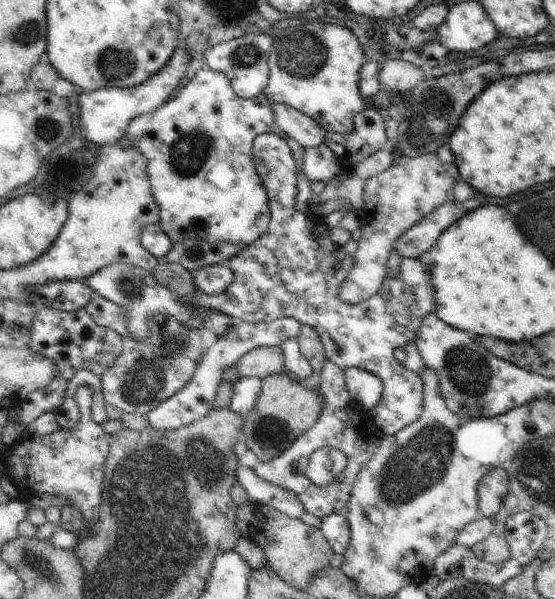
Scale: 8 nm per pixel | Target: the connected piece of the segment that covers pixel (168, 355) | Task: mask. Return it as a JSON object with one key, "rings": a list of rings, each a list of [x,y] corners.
{"rings":[[[95,295],[84,308],[93,320],[102,327],[117,331],[122,336],[122,353],[119,358],[110,366],[101,376],[101,387],[103,388],[103,397],[105,403],[123,410],[123,413],[139,413],[147,415],[153,408],[156,408],[161,402],[167,400],[184,388],[196,371],[197,365],[204,356],[203,342],[200,329],[191,329],[184,326],[183,323],[175,317],[169,315],[156,314],[148,320],[150,333],[143,340],[135,340],[127,333],[128,320],[123,317],[122,312],[117,311],[117,305],[106,298]]]}

